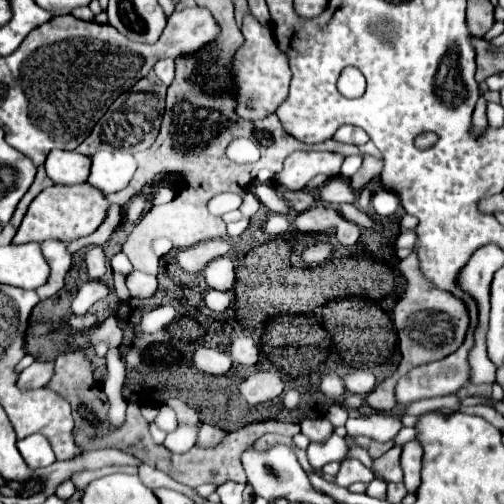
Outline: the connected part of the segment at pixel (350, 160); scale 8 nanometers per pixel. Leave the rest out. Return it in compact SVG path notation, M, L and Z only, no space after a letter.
M347 156L347 158L343 160L341 174L343 174L345 178L351 178L351 176L359 170L359 166L361 166L361 156Z

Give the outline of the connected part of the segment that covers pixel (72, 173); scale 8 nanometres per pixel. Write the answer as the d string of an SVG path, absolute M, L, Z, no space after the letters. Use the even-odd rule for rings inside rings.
M51 150L45 162L47 176L55 184L79 184L89 178L91 158L79 152L65 152L65 150Z

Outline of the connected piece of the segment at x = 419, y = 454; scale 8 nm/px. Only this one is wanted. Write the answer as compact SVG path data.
M405 444L401 454L403 466L403 482L408 493L416 493L421 482L421 468L423 468L423 448L421 444Z

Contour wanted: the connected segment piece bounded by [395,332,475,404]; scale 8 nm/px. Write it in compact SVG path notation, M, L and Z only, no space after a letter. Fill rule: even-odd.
M469 332L469 336L465 338L463 346L461 346L455 354L449 354L449 356L443 358L441 362L417 366L417 368L413 368L407 376L403 376L403 378L397 382L397 388L395 388L395 396L397 396L399 404L411 404L411 402L415 402L415 400L433 398L433 396L449 396L449 394L455 394L457 390L461 390L463 386L467 386L469 380L471 380L471 370L469 370L467 354L469 354L469 350L473 348L473 344L475 344L475 340L473 340L473 334Z

